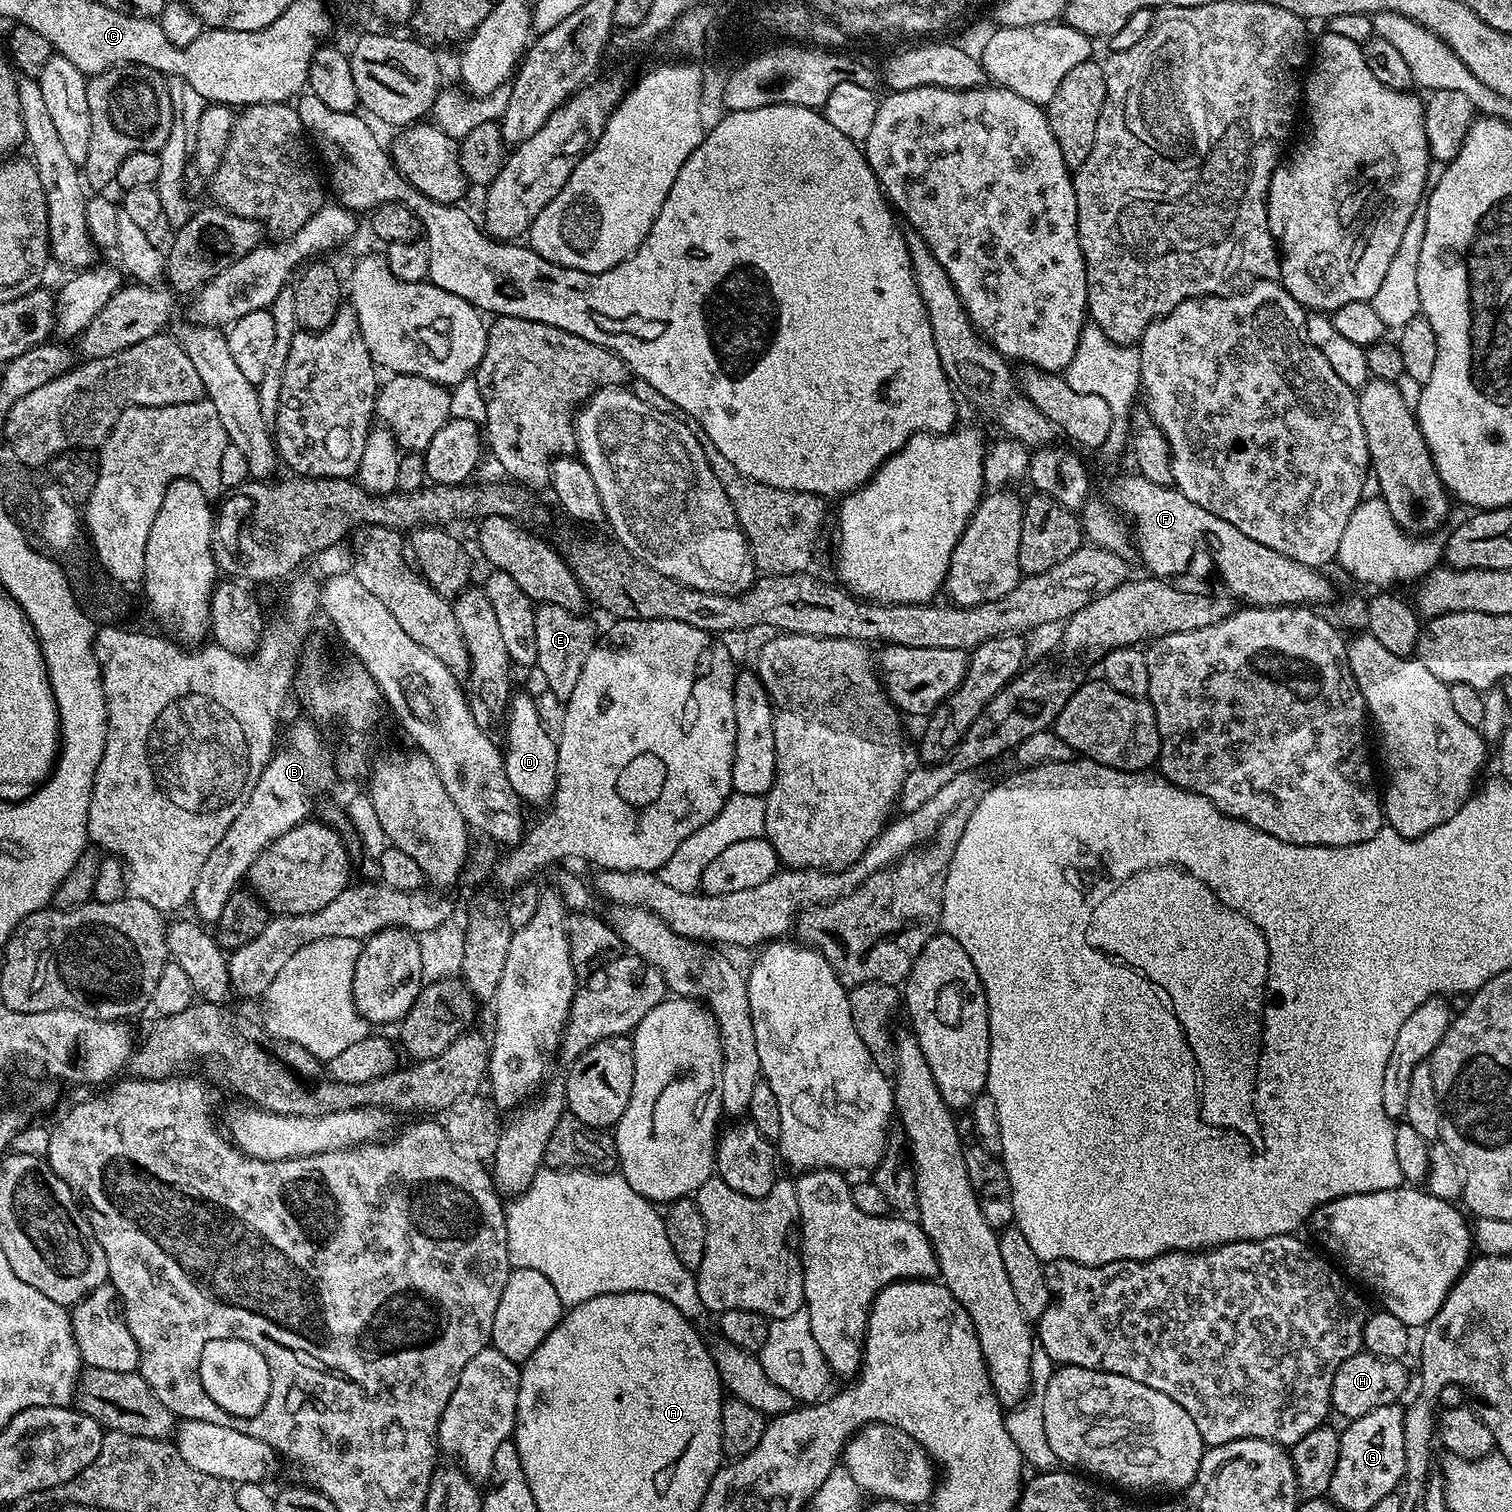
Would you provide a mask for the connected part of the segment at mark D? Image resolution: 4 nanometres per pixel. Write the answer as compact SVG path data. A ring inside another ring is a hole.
M517 691L508 701L506 719L503 721L504 744L502 740L502 753L504 755L504 769L506 778L510 778L510 786L514 786L514 794L525 805L540 804L551 801L556 793L556 779L558 778L558 754L556 753L556 740L544 729L544 720L540 717L540 708L527 696Z

